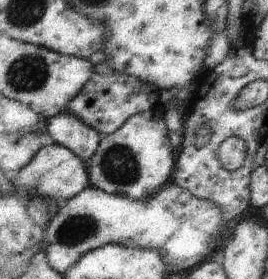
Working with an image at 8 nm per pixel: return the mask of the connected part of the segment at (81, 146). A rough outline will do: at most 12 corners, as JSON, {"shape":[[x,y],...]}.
{"shape":[[67,111],[47,118],[55,144],[89,162],[102,138]]}

